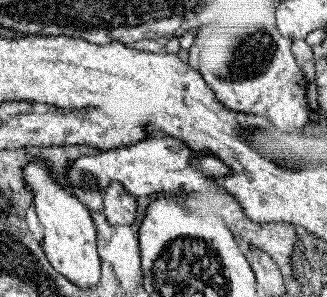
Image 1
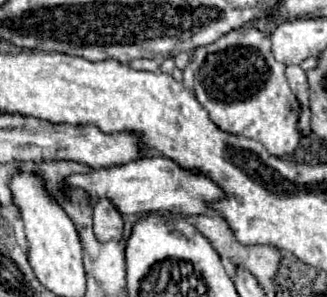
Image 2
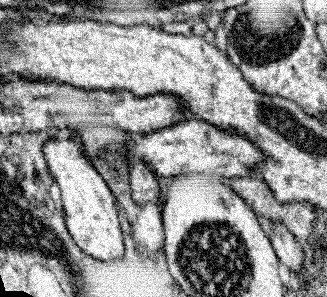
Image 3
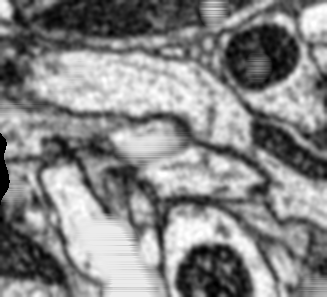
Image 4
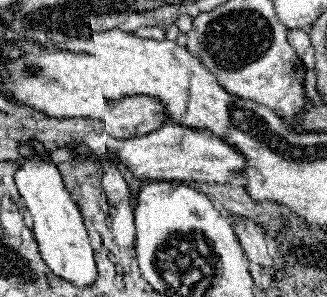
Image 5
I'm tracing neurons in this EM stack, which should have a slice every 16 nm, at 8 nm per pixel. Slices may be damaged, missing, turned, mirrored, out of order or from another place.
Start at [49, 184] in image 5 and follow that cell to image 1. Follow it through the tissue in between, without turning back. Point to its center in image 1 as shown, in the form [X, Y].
[69, 240]

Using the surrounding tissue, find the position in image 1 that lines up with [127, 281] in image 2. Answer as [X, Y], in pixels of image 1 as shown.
[141, 262]

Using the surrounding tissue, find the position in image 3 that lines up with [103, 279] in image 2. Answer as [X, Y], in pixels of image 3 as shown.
[142, 244]

